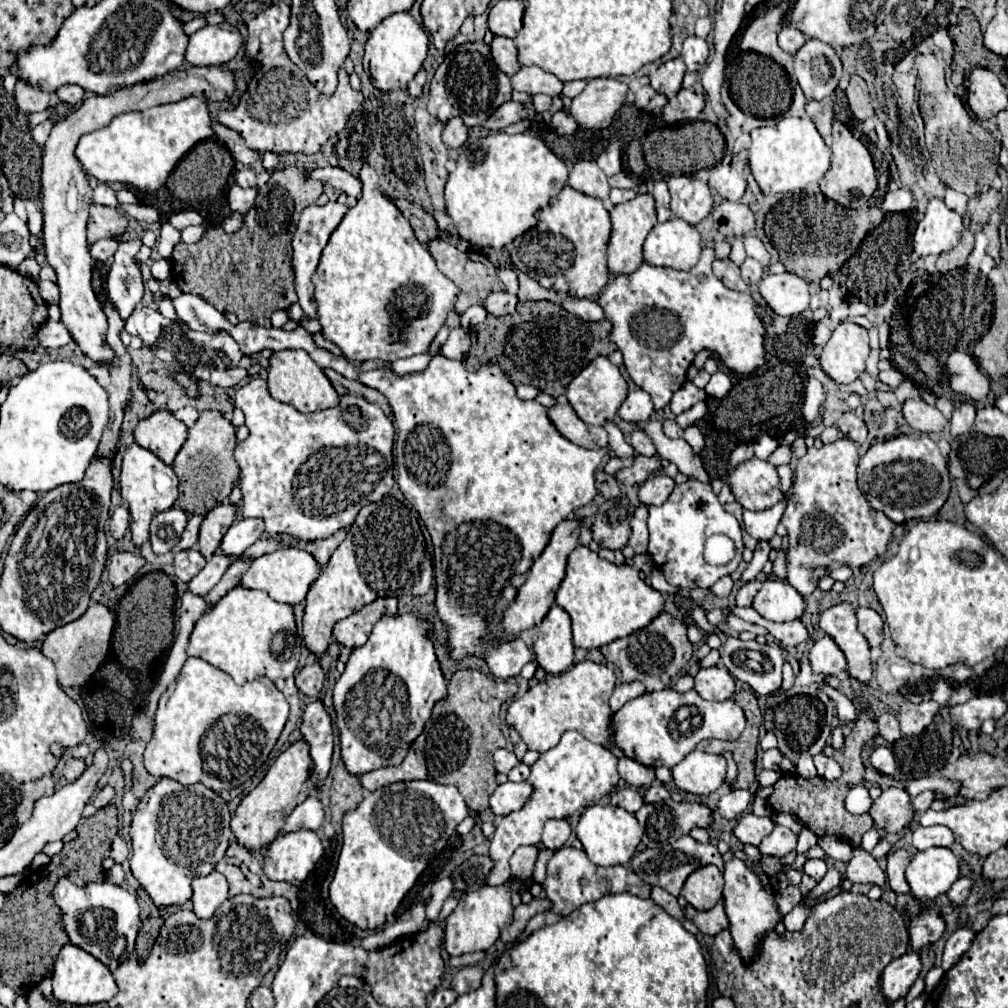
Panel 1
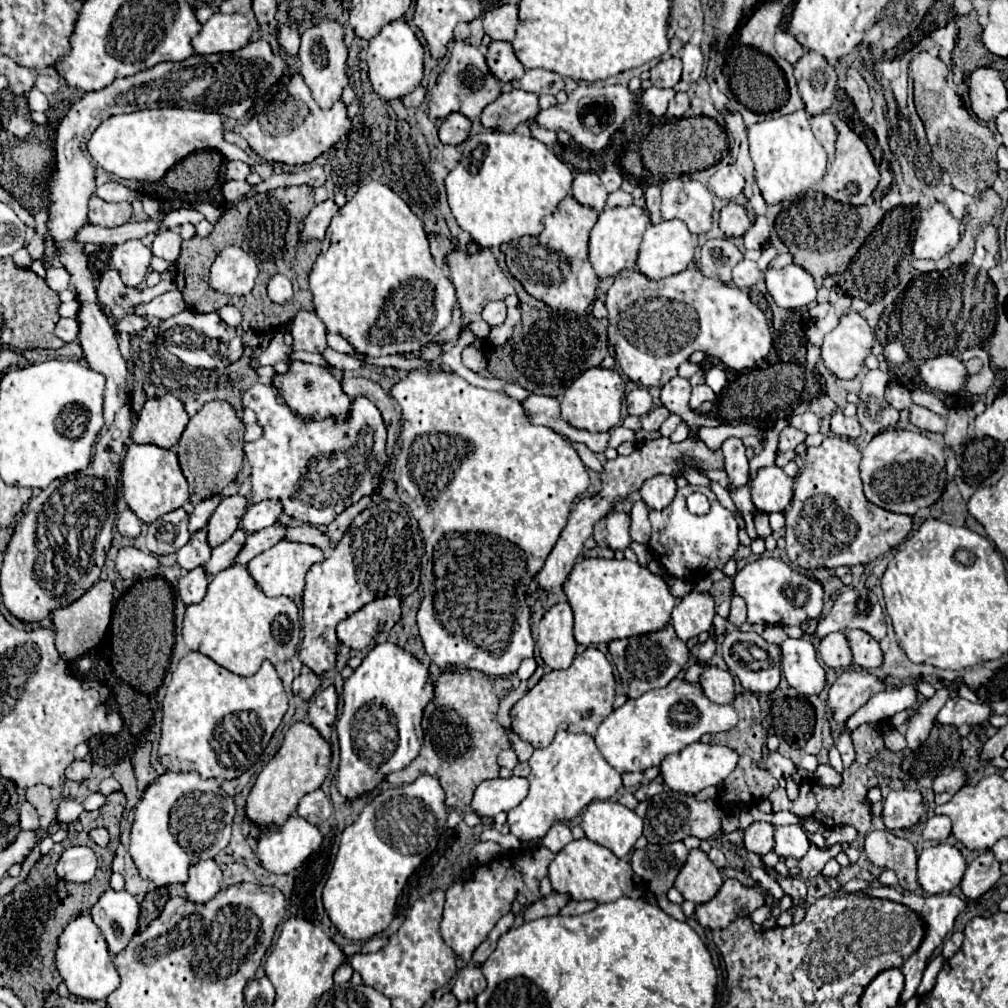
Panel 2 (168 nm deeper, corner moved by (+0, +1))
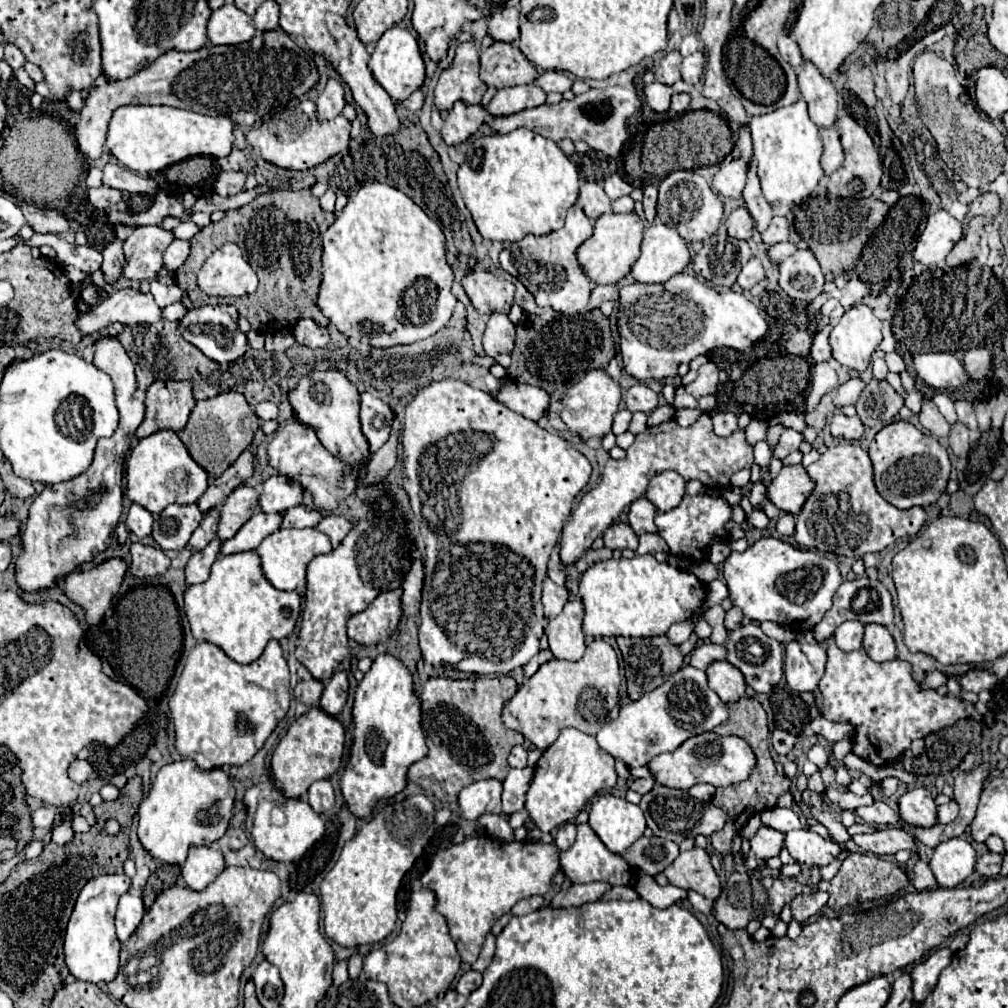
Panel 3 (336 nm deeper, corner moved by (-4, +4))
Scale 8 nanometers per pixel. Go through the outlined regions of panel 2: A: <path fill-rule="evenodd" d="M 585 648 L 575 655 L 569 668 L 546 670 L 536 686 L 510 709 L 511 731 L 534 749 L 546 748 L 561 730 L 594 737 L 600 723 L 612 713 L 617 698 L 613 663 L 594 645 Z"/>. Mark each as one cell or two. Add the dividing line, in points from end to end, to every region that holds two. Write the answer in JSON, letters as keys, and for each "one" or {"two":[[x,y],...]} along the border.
{"A":"one"}

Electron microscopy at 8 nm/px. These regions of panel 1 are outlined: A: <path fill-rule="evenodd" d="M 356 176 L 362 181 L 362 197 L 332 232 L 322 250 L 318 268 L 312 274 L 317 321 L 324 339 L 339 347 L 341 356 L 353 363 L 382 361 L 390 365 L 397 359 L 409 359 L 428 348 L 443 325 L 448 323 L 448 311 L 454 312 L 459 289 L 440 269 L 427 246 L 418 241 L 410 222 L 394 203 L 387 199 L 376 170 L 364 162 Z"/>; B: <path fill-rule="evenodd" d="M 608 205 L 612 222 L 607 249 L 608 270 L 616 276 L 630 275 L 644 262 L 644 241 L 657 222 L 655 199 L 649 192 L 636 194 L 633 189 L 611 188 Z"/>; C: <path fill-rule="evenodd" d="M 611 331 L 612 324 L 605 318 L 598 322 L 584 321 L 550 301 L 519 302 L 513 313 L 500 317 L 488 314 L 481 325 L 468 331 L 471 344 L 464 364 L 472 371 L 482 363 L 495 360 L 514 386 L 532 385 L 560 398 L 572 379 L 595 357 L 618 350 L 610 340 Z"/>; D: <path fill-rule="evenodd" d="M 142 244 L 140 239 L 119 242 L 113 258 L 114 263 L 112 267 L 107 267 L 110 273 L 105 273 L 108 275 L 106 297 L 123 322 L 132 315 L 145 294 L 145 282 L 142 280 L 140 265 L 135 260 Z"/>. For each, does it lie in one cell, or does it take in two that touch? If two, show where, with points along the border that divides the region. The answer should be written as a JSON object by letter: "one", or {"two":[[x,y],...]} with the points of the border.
{"A":"one","B":{"two":[[637,194],[624,202],[619,202],[610,207]]},"C":"one","D":"one"}

